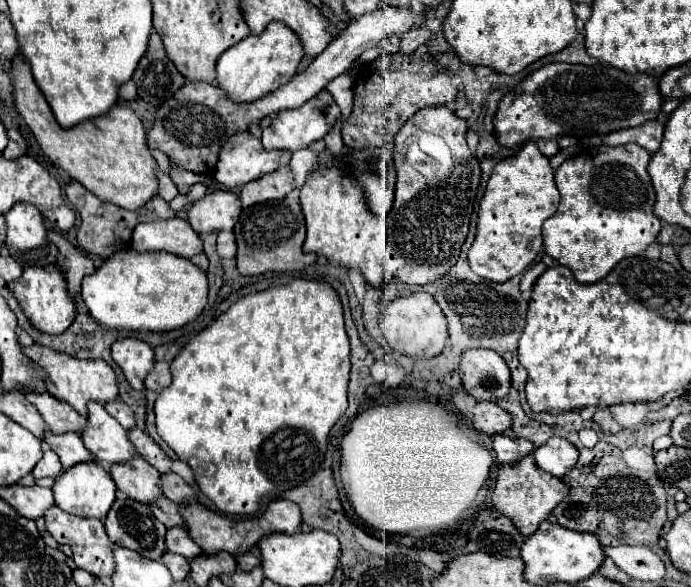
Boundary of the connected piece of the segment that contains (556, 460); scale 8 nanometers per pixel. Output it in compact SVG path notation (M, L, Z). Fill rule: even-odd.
M554 436L544 446L534 450L536 466L556 478L562 478L578 462L578 450L566 438Z

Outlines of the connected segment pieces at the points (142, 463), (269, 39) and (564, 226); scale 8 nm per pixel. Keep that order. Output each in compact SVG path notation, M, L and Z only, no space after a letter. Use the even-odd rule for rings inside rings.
M138 456L138 462L118 464L110 468L110 476L116 482L116 486L128 494L128 498L142 502L146 506L152 506L158 502L158 498L164 496L160 486L160 474L150 466L144 458Z
M272 22L262 34L248 36L236 46L228 48L216 64L218 88L226 92L232 102L254 102L286 84L298 70L302 60L302 46L298 36L280 22Z
M638 144L624 146L598 146L588 154L566 160L556 170L556 186L560 190L560 204L554 216L542 224L543 250L558 264L568 266L574 278L582 284L592 284L602 280L622 258L640 254L646 246L656 242L660 232L660 220L654 216L654 188L646 166L650 162L650 152Z

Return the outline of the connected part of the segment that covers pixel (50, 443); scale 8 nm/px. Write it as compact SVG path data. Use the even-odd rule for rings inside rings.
M46 434L46 446L60 456L60 462L66 470L76 464L96 462L94 454L90 454L90 450L84 446L80 434Z

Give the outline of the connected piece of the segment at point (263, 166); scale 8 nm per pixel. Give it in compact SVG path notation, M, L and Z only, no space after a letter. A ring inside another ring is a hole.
M250 132L234 134L230 142L222 148L214 178L228 190L240 188L252 180L258 180L266 174L272 174L278 168L284 168L290 160L290 154L266 152L258 138Z

